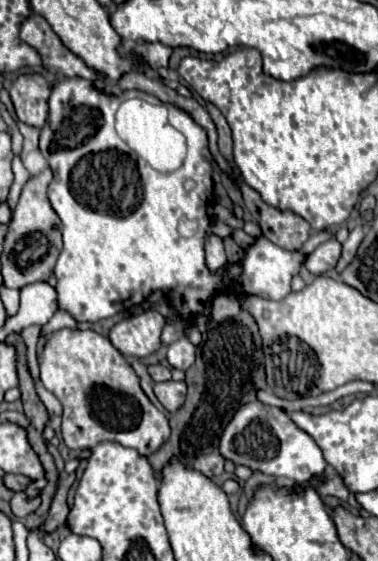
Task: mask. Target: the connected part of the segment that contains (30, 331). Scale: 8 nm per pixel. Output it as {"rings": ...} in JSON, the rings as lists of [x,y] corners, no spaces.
{"rings":[[[28,326],[20,332],[20,336],[24,338],[26,346],[28,346],[28,366],[32,372],[32,378],[38,378],[38,360],[36,360],[36,342],[40,336],[40,326]]]}

